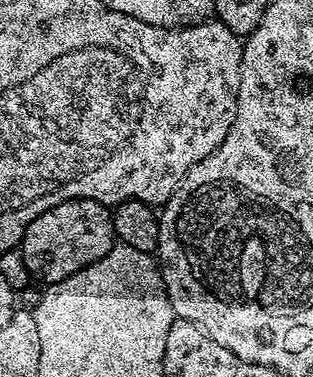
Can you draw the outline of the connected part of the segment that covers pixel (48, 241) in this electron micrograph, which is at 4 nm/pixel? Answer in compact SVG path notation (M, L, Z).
M70 199L37 217L25 229L21 250L29 273L43 285L65 281L82 267L97 262L115 246L115 220L106 203L92 199Z

